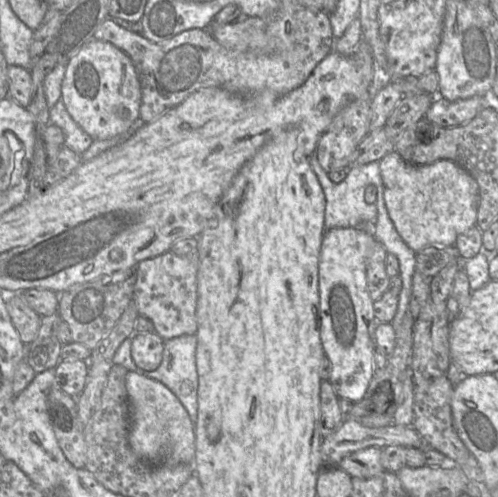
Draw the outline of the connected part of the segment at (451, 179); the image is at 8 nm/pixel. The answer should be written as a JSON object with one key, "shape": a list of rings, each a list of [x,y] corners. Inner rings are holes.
{"shape":[[[394,150],[379,164],[389,217],[403,241],[414,252],[430,245],[453,246],[459,235],[476,226],[479,186],[457,163],[442,159],[429,165],[412,165]]]}

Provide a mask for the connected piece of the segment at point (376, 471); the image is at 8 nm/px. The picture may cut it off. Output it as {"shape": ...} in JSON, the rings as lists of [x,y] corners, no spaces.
{"shape":[[[373,446],[353,452],[345,456],[338,466],[351,477],[375,477],[385,471],[381,464],[381,449]]]}

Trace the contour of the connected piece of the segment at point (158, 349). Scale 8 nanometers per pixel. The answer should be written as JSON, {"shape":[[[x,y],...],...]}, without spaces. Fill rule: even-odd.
{"shape":[[[155,331],[132,335],[131,355],[134,363],[146,371],[156,370],[161,364],[164,339]]]}

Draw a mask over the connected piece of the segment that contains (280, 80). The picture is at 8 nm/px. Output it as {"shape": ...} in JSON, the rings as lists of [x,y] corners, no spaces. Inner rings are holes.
{"shape":[[[300,10],[296,20],[293,48],[274,54],[227,49],[217,42],[209,30],[197,28],[181,32],[166,43],[154,43],[122,28],[112,18],[106,19],[97,28],[94,39],[112,43],[131,59],[142,91],[139,117],[150,123],[202,88],[220,87],[252,101],[259,93],[273,93],[279,98],[301,86],[318,63],[333,51],[336,39],[329,14],[324,10]]]}

